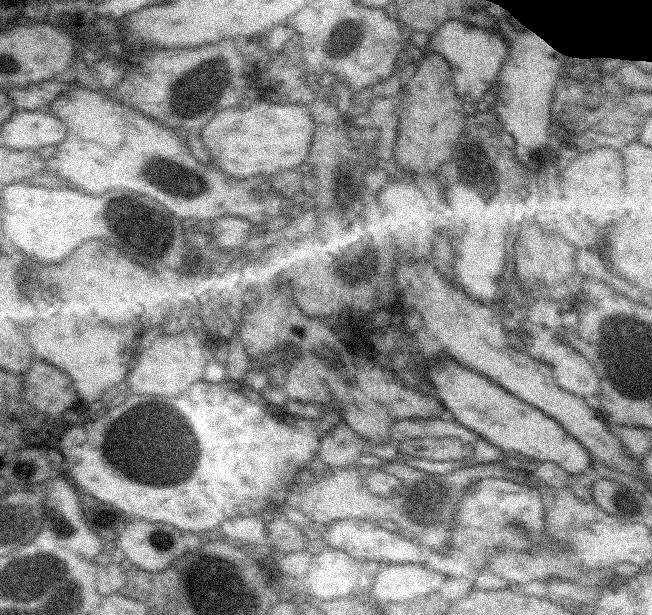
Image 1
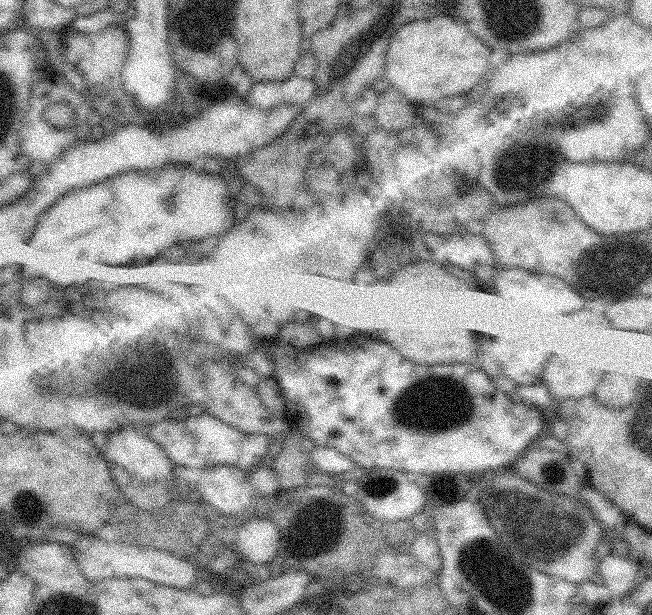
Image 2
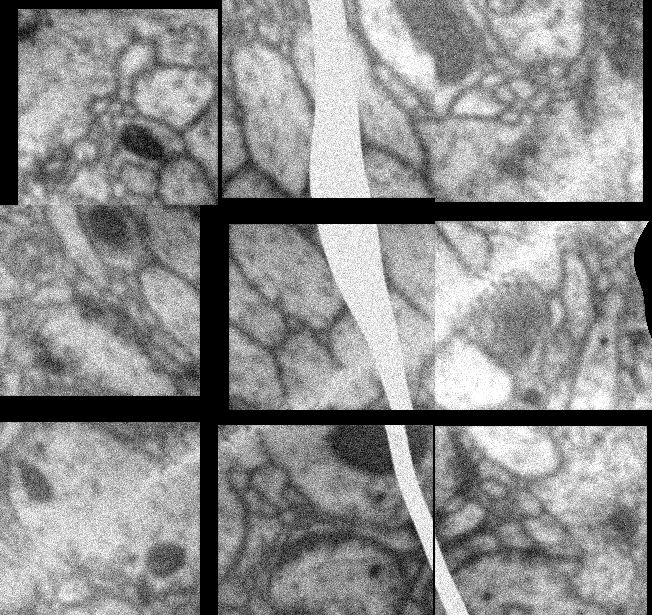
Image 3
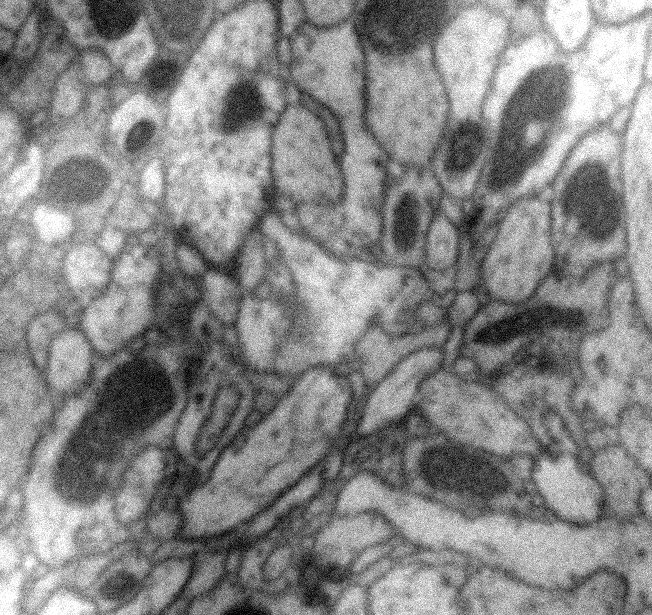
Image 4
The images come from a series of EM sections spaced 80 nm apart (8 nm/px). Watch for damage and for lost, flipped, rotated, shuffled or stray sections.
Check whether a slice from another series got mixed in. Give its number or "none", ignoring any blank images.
3

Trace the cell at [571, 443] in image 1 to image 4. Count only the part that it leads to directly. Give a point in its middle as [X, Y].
[260, 464]

